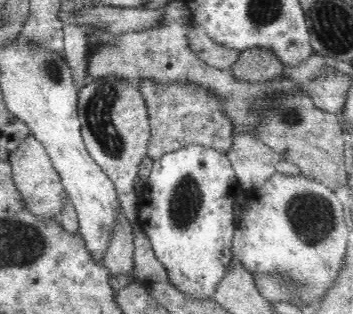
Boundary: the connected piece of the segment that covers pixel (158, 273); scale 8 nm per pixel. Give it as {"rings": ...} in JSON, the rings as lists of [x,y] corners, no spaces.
{"rings":[[[132,225],[134,238],[134,269],[136,280],[139,282],[167,281],[167,269],[157,258],[148,236],[139,225]]]}

